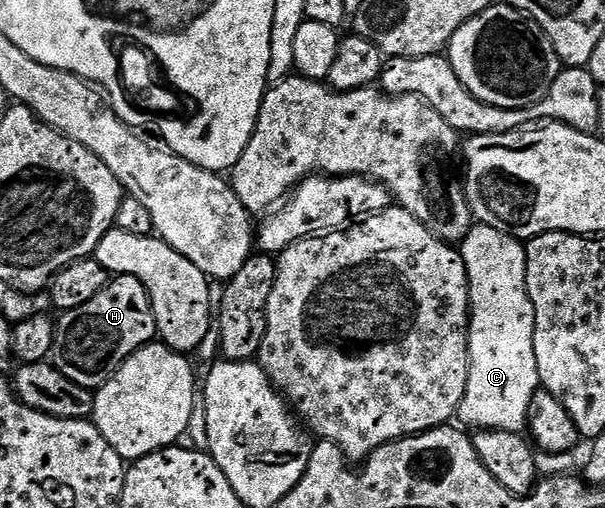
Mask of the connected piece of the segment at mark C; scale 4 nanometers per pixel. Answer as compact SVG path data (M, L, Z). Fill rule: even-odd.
M478 223L471 226L460 250L470 277L470 376L457 418L463 419L461 422L467 428L525 432L532 397L540 389L534 348L534 306L526 288L526 248L523 240Z

